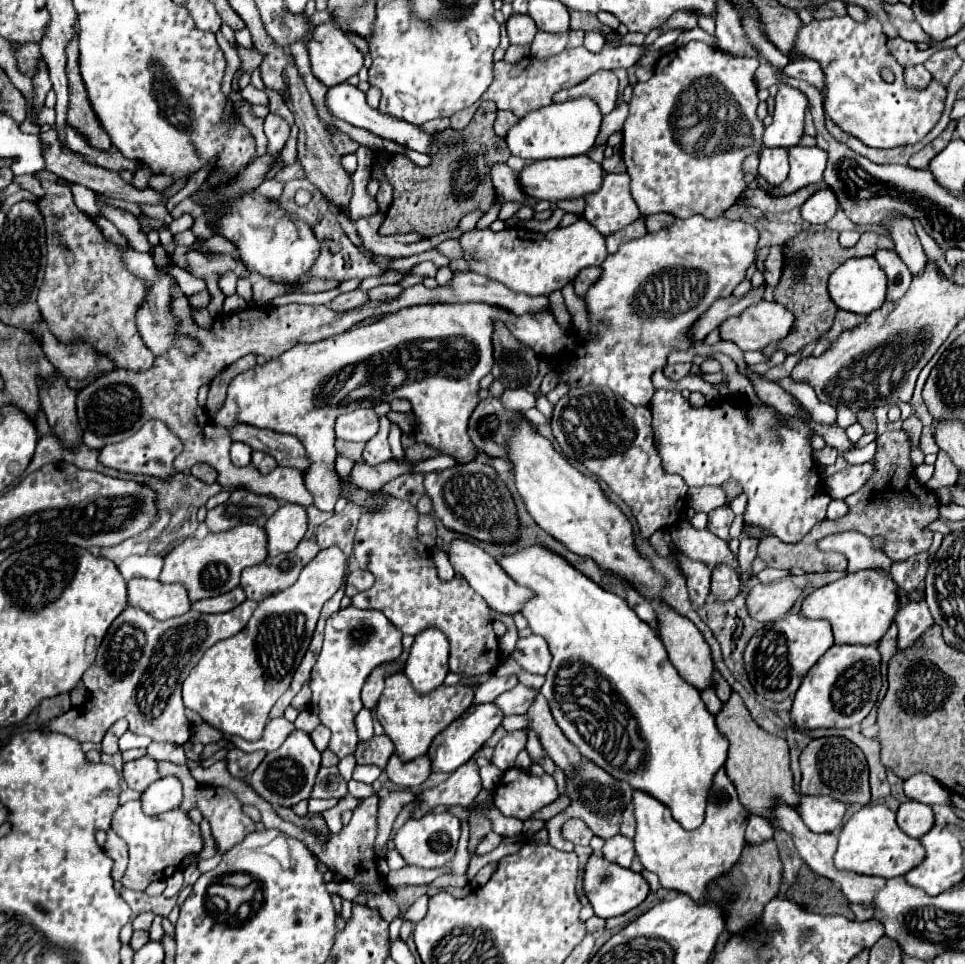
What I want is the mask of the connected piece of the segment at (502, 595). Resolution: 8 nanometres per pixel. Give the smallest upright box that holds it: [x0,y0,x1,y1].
[450,539,532,615]

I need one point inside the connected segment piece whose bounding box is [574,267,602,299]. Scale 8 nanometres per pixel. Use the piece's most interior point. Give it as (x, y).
(586, 277)

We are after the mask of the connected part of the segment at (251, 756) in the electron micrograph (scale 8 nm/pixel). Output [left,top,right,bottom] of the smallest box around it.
[226,747,266,779]

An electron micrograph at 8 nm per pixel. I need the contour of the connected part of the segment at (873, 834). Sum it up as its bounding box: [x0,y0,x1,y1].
[834,805,924,879]

